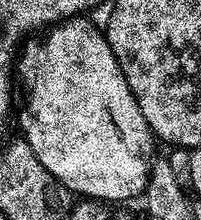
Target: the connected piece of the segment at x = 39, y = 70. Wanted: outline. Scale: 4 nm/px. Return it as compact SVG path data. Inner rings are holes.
M77 16L51 27L47 34L48 39L28 58L28 99L24 102L24 112L20 116L23 141L28 142L30 148L34 148L34 156L42 160L42 168L46 168L46 172L50 172L50 176L57 178L73 195L99 200L105 204L128 202L131 198L139 199L148 186L148 174L152 170L154 135L150 124L146 124L146 116L142 116L142 108L138 108L138 100L134 100L134 92L130 92L130 84L126 84L126 76L122 76L122 68L118 68L118 60L110 48L105 31L101 27L99 30L88 16Z

